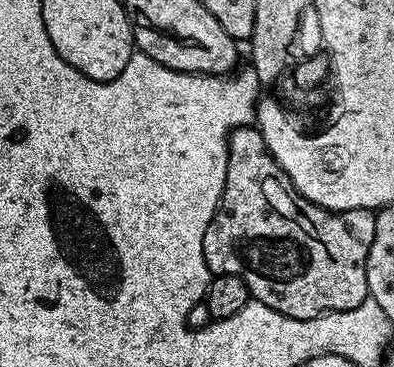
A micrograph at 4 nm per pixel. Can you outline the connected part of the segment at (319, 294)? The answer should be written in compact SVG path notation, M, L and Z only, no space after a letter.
M257 127L233 130L228 143L228 171L222 202L204 231L204 259L211 274L236 275L244 279L251 298L281 315L308 320L322 313L348 311L368 299L368 251L376 231L375 214L368 209L333 213L304 199L286 178Z

